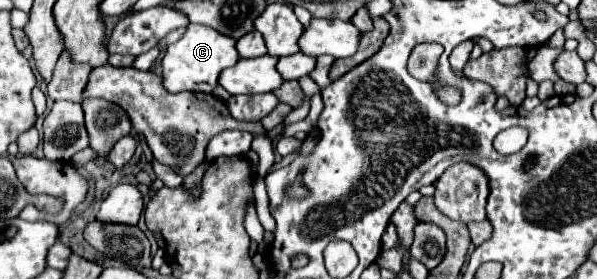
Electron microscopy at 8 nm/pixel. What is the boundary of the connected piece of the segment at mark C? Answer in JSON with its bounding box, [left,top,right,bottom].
[161,23,239,93]

